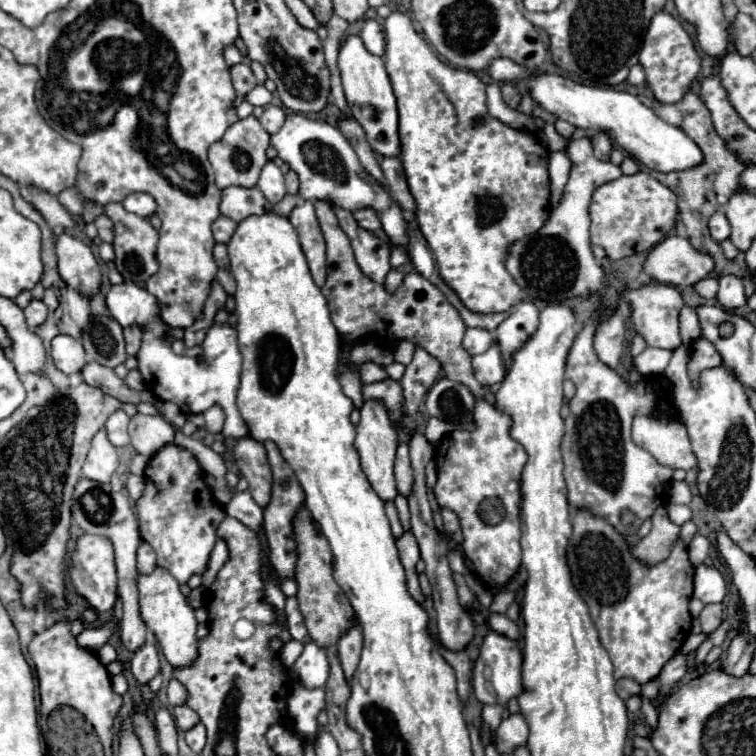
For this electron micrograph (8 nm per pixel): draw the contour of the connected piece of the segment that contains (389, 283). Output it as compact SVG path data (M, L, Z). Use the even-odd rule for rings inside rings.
M390 270L388 276L386 276L386 280L384 280L386 290L388 290L388 292L394 292L394 290L402 284L402 278L404 278L404 274L402 274L400 270Z

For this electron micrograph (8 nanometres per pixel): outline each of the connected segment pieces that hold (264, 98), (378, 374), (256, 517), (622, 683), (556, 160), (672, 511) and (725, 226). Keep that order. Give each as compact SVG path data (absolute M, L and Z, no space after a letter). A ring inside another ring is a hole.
M256 86L248 96L246 100L254 106L268 106L270 104L270 92L264 88L264 86Z
M362 364L360 366L360 378L362 378L362 384L372 384L372 382L380 382L380 380L386 380L388 374L382 366L378 364Z
M246 490L246 492L236 492L234 494L234 498L228 502L228 506L226 506L228 510L228 516L234 516L234 518L238 518L242 524L246 524L248 528L252 528L252 530L258 530L260 526L262 526L262 522L264 522L264 518L262 518L262 508L252 500L252 496L250 496L250 492Z
M620 678L616 682L616 692L622 700L628 700L634 694L640 694L640 684L634 678Z
M550 152L548 158L548 174L550 174L550 186L552 186L552 204L558 202L562 196L562 188L566 186L570 172L570 160L566 158L564 152Z
M668 504L668 518L670 518L674 524L682 526L682 522L686 522L686 520L690 520L690 518L692 518L692 512L690 512L690 508L688 508L688 506Z
M716 212L710 222L708 222L708 228L710 228L710 236L714 242L722 242L730 236L730 224L728 224L728 218L722 214L722 212Z

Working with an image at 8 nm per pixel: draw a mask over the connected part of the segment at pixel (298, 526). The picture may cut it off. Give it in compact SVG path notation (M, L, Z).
M300 508L296 520L294 520L294 536L298 542L298 566L296 566L296 582L298 582L298 602L300 602L300 610L304 614L304 624L308 628L310 638L314 638L314 642L320 648L328 648L332 644L338 642L338 638L342 634L346 634L354 622L354 610L346 598L346 594L342 594L342 588L336 584L334 574L332 574L332 554L330 554L330 544L326 542L326 538L322 534L318 534L312 526L312 518L310 512L304 508Z

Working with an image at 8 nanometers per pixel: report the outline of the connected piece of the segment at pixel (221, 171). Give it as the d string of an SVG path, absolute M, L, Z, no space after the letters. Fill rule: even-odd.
M248 116L248 118L234 122L226 130L222 140L214 142L208 150L210 164L216 172L216 186L220 190L228 188L228 186L242 186L242 188L256 186L258 174L260 174L262 166L268 162L268 158L266 158L268 146L270 146L270 134L262 128L262 124L254 116Z

